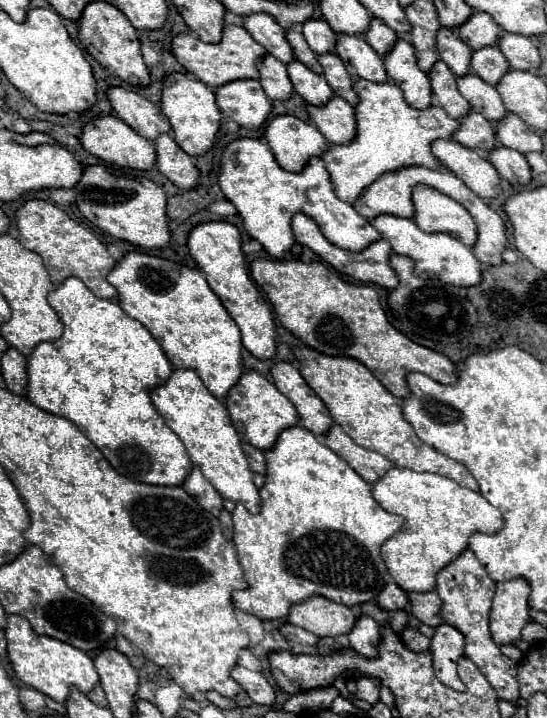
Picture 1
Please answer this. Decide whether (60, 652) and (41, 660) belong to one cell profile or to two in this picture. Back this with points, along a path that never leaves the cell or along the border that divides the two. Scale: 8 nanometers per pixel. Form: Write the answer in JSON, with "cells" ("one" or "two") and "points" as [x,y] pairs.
{"cells":"one","points":[[47,659],[39,657]]}

